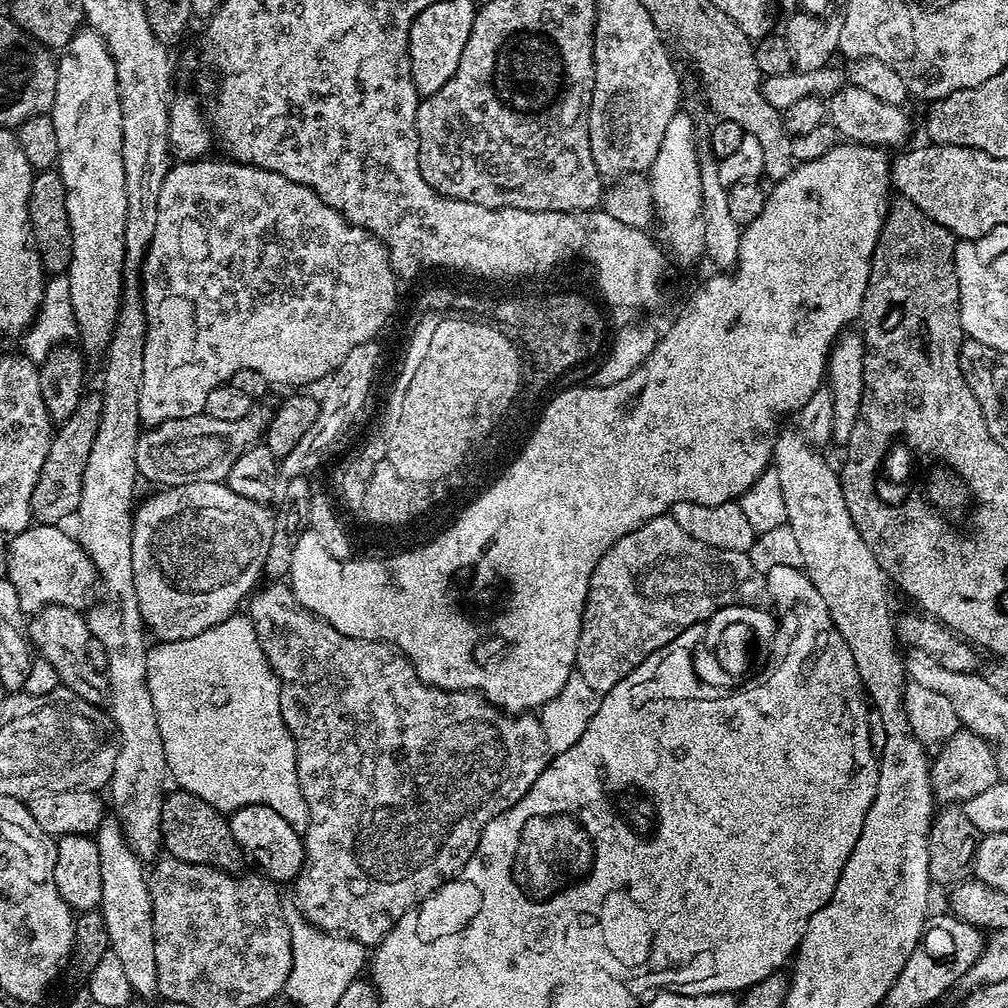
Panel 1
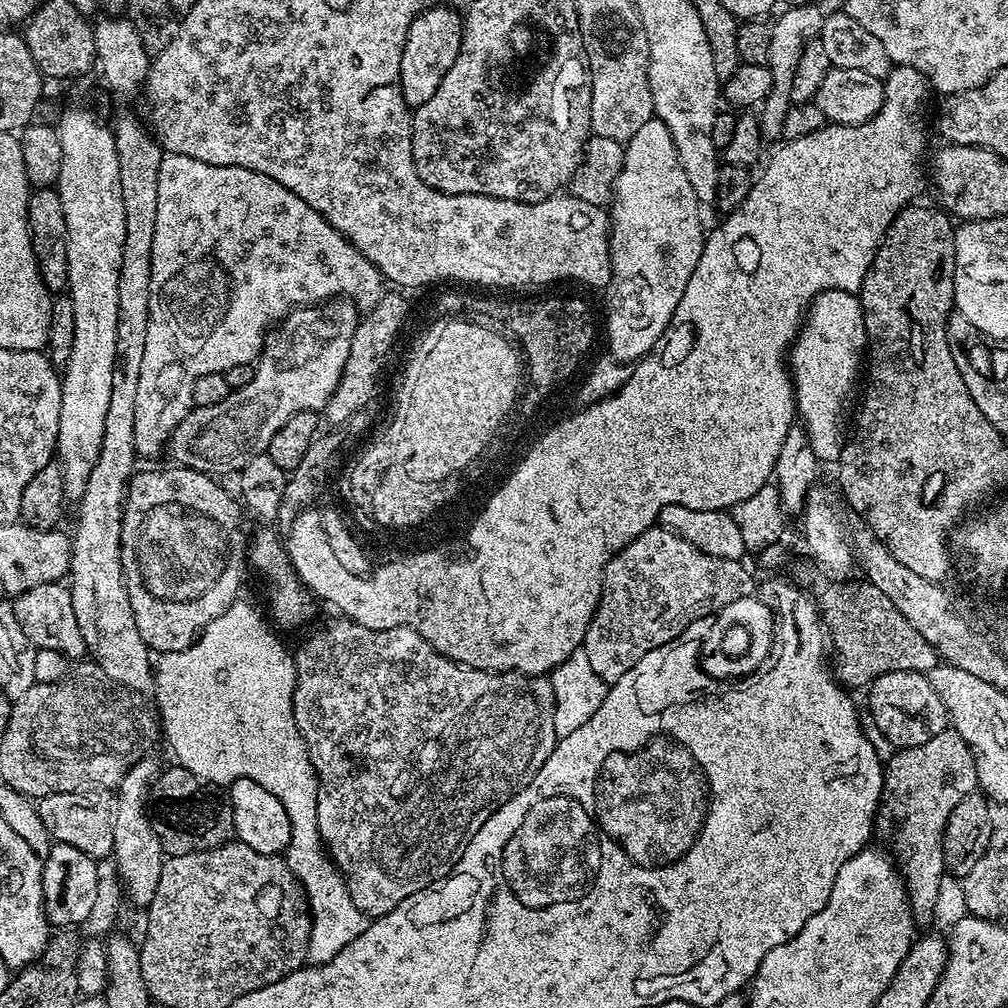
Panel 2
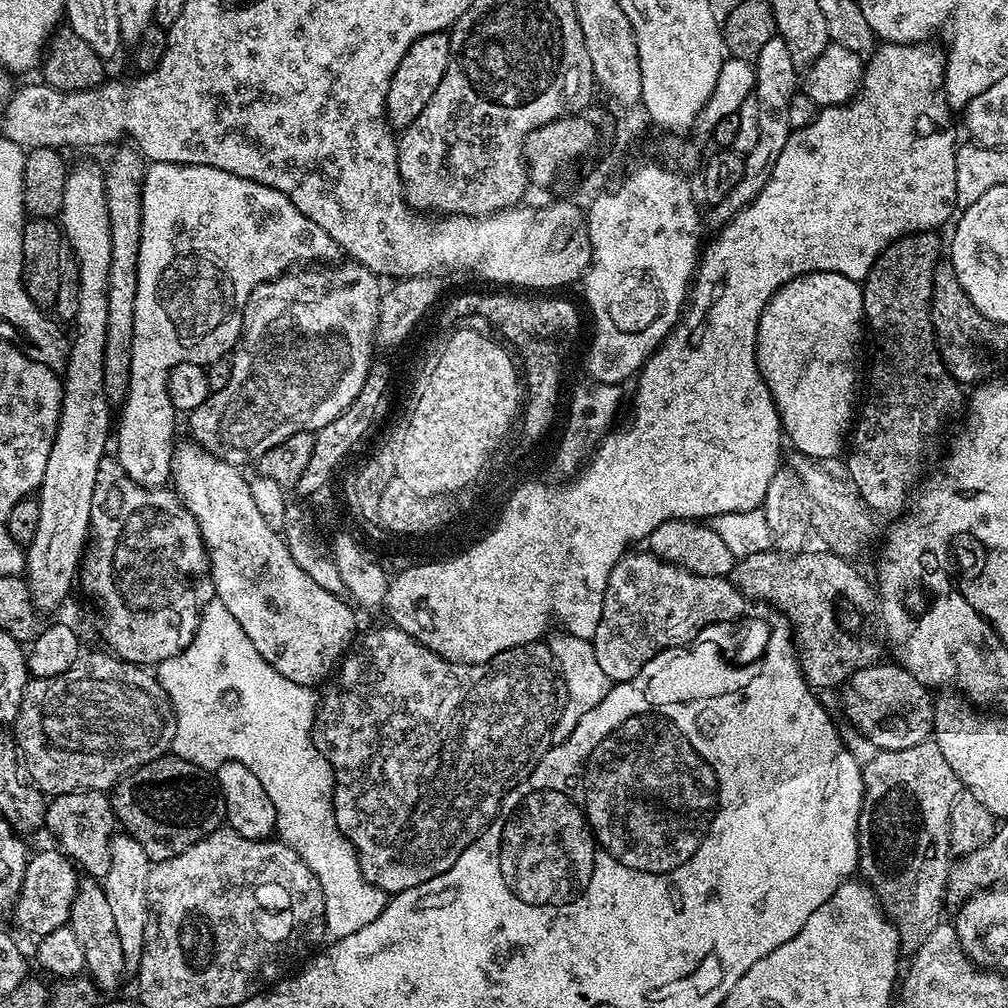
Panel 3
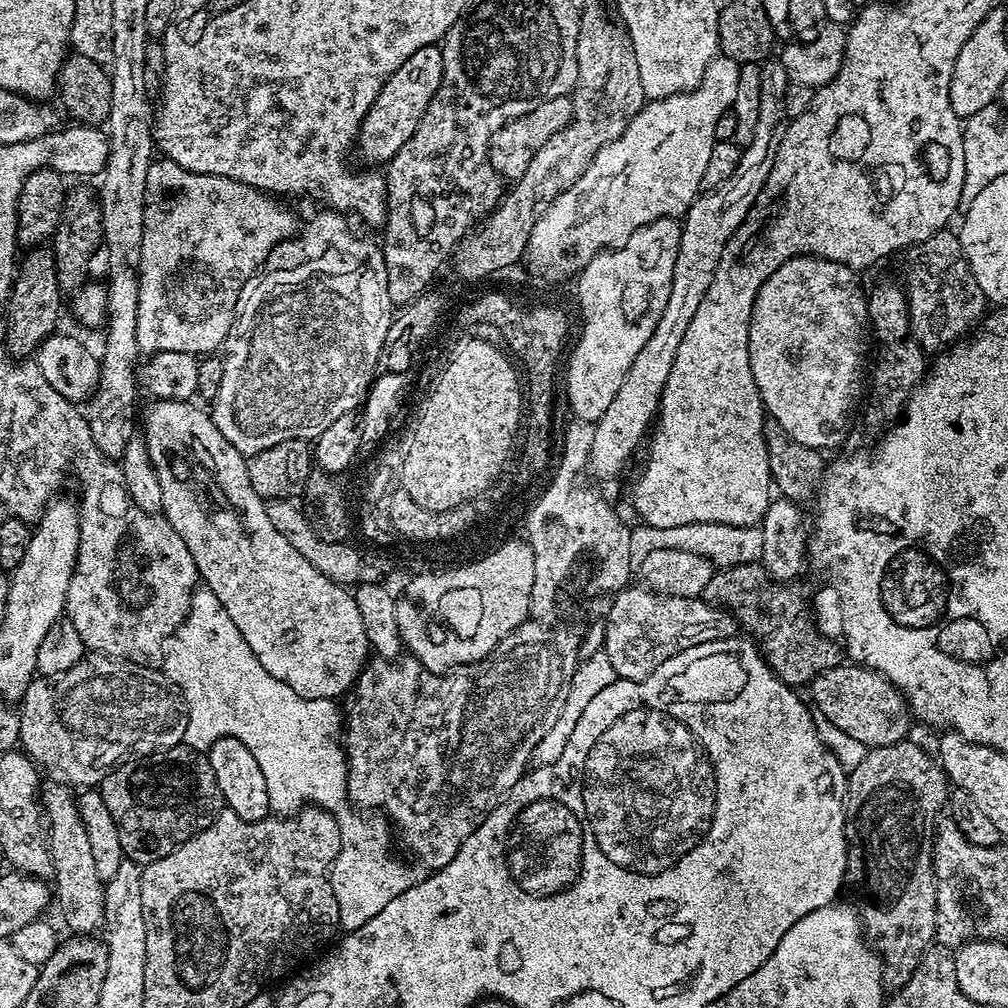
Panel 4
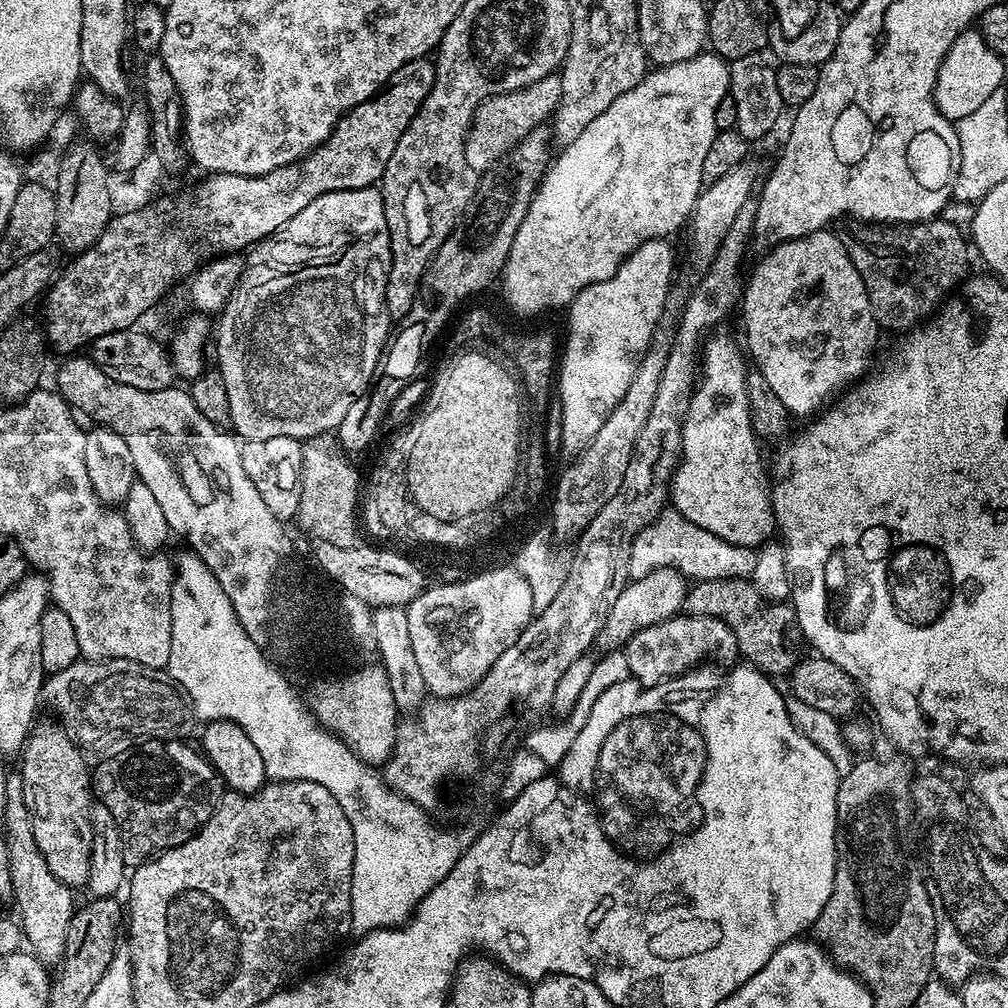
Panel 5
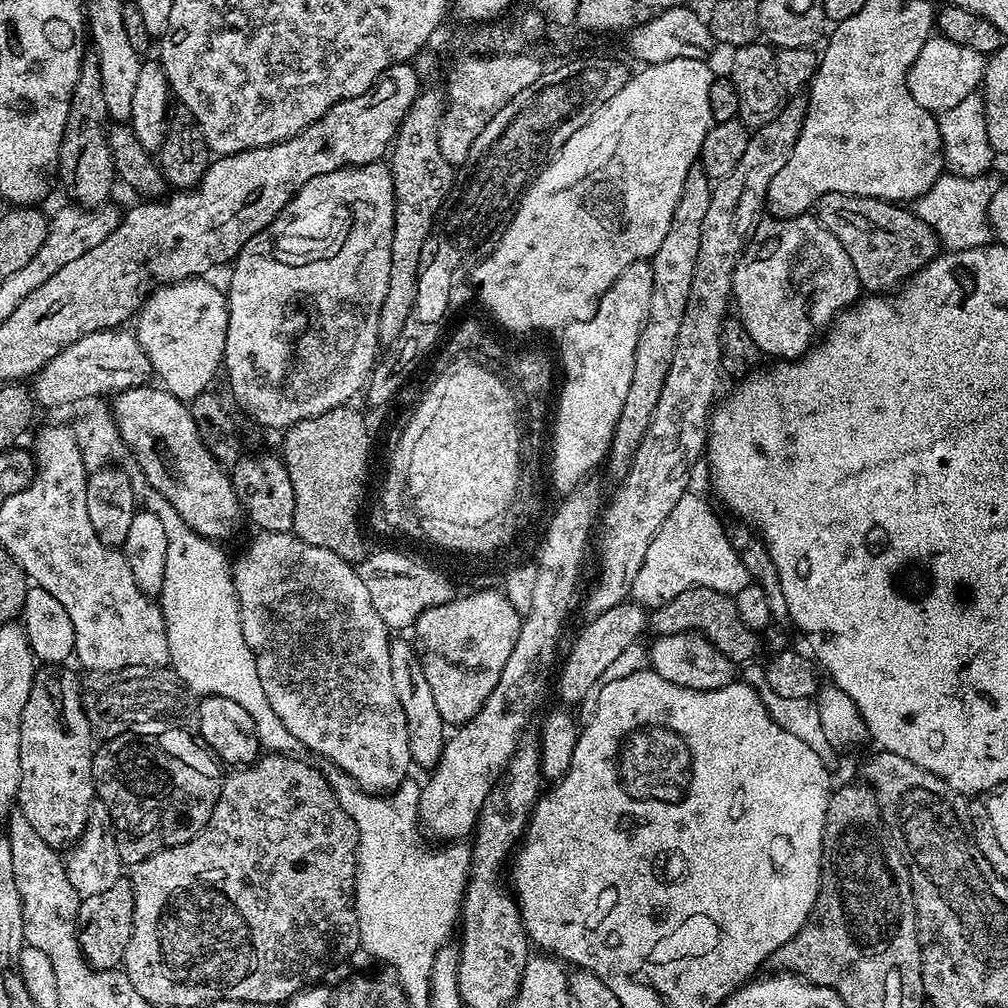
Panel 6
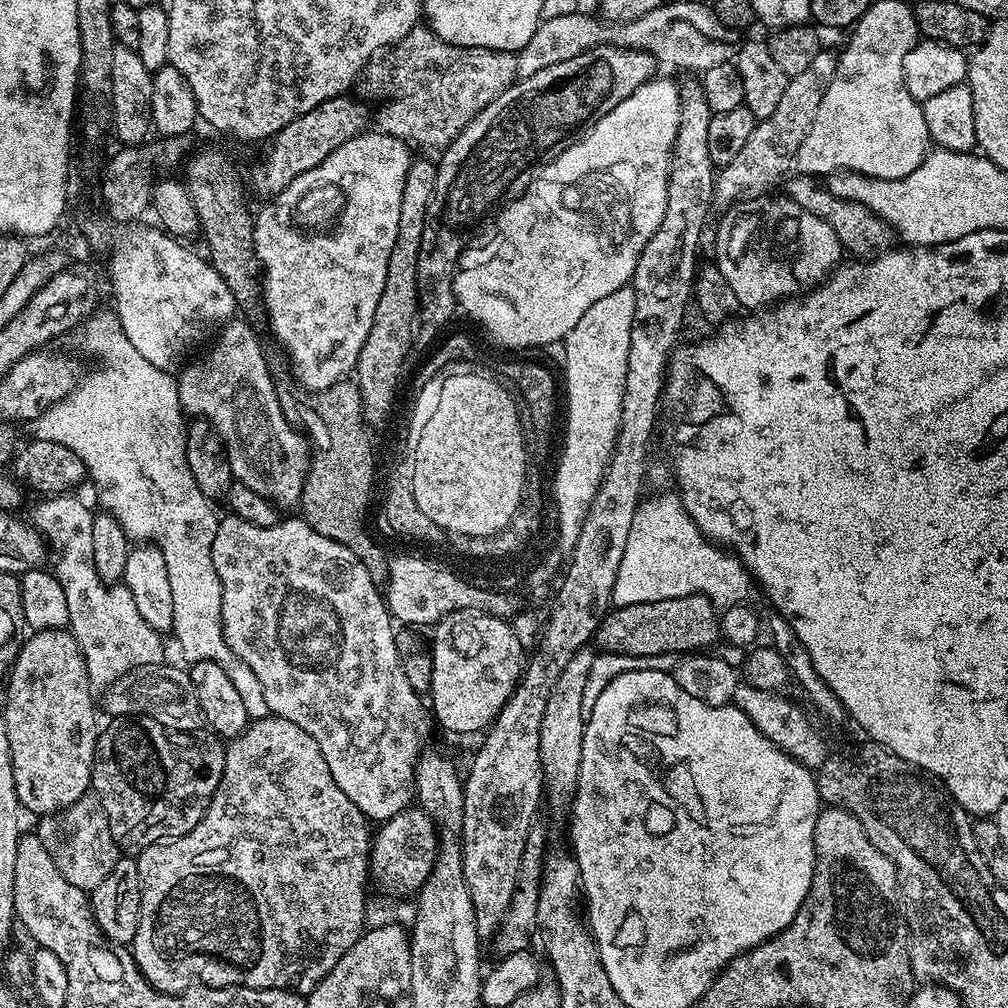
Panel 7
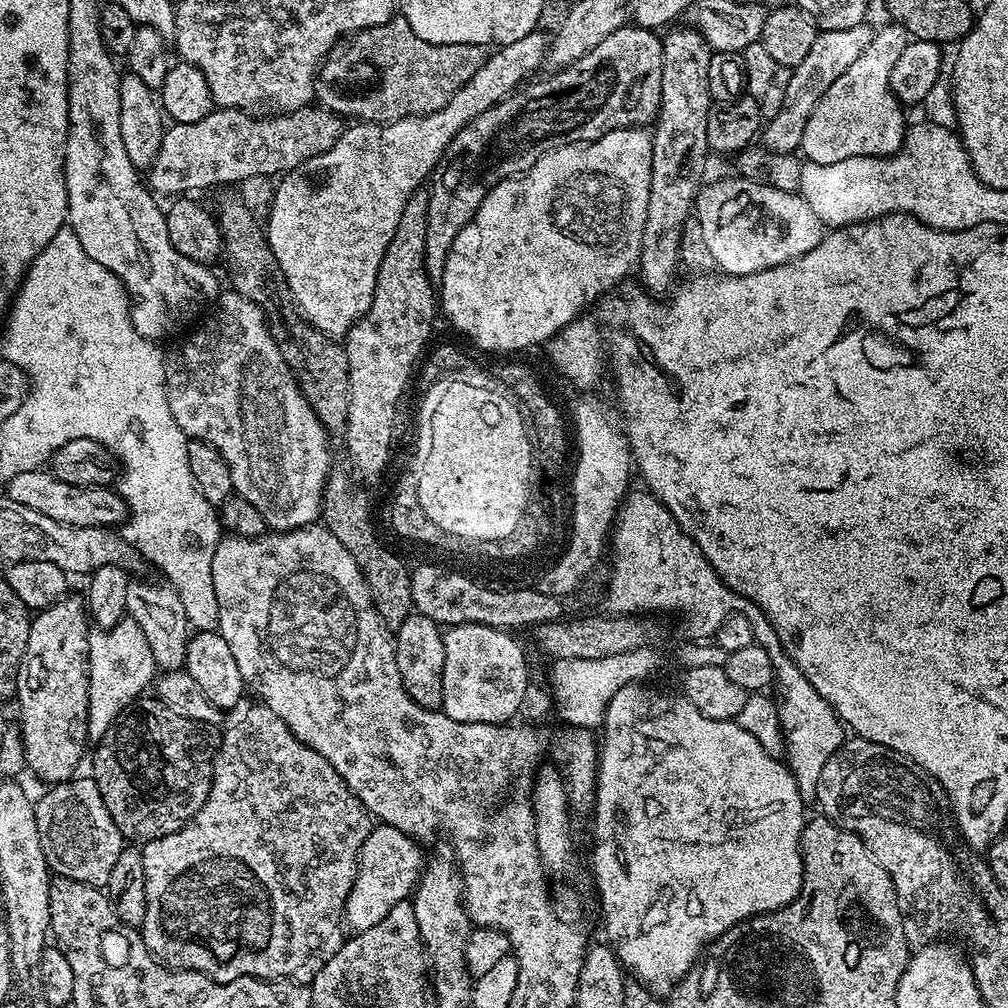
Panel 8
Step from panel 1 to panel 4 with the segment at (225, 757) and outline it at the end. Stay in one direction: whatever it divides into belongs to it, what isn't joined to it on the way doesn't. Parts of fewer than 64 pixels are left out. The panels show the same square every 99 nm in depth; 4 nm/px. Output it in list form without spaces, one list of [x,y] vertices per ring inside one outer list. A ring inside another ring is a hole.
[[[200,586],[192,593],[188,616],[166,645],[162,671],[184,693],[184,701],[188,703],[184,744],[192,750],[207,750],[223,736],[238,738],[238,742],[254,754],[258,766],[262,766],[273,813],[288,818],[305,806],[315,806],[340,814],[344,807],[349,807],[348,761],[337,737],[336,740],[332,737],[342,724],[337,701],[307,700],[294,694],[286,682],[278,682],[278,678],[271,676],[266,666],[258,662],[254,650],[246,646],[246,638],[238,634],[238,626],[234,626],[230,614],[222,610],[222,602],[218,602],[208,588]]]

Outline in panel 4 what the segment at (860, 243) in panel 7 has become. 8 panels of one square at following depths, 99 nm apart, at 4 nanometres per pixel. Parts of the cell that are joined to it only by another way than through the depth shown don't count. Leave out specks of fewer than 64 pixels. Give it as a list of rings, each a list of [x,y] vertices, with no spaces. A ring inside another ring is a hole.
[[[941,230],[934,233],[926,242],[918,245],[916,257],[908,264],[908,320],[912,324],[912,335],[920,341],[925,353],[936,354],[947,350],[957,340],[965,339],[979,325],[986,315],[986,301],[976,285],[974,274],[970,270],[970,262],[962,250],[962,242],[955,231]]]

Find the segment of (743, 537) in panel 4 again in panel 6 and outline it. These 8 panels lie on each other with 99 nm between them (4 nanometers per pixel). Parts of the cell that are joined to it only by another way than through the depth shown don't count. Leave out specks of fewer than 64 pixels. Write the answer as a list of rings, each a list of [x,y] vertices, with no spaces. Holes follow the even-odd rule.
[[[686,491],[682,494],[682,498],[678,498],[678,506],[670,510],[670,518],[662,522],[658,534],[654,534],[646,550],[646,558],[642,558],[642,566],[638,570],[638,576],[634,578],[630,593],[631,599],[641,606],[662,605],[678,594],[682,594],[682,590],[690,590],[698,586],[706,586],[710,590],[718,590],[722,594],[735,597],[736,592],[742,590],[750,582],[748,568],[742,562],[736,547],[732,545],[731,535],[726,528],[724,532],[719,518],[712,513],[707,502],[702,497],[695,496],[694,492]]]

